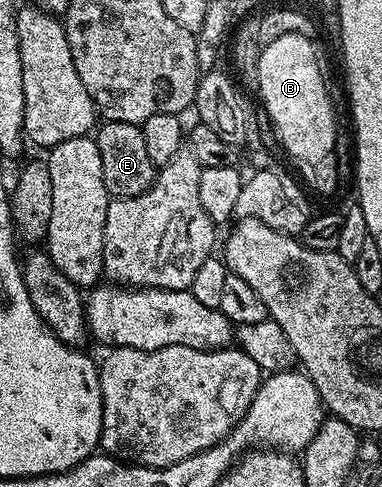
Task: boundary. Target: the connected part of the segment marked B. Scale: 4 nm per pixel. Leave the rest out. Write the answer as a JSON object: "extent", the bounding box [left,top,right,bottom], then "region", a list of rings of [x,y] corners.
{"extent":[254,32,340,192],"region":[[[298,32],[282,34],[280,38],[275,38],[274,40],[276,44],[270,42],[272,48],[269,48],[266,44],[263,45],[259,49],[260,57],[256,56],[254,60],[256,63],[255,78],[258,85],[258,93],[260,92],[261,98],[264,99],[264,108],[268,111],[269,118],[272,119],[272,128],[276,131],[276,136],[280,139],[280,144],[284,147],[285,154],[292,159],[292,164],[300,171],[301,178],[316,192],[332,192],[336,188],[336,183],[340,180],[340,164],[336,161],[336,112],[332,109],[331,98],[328,97],[328,84],[324,81],[324,72],[319,68],[320,60],[316,57],[316,48],[314,46],[316,44],[312,38],[303,37]]]}

